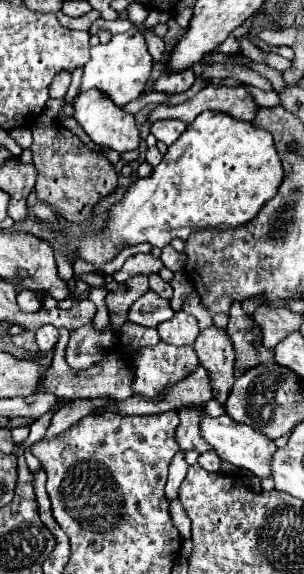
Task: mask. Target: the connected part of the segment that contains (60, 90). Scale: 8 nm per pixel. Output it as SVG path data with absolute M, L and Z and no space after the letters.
M61 70L61 72L53 78L53 82L51 82L49 96L51 96L51 98L63 98L65 92L67 92L67 88L69 88L69 84L71 84L71 74L65 72L65 70Z

